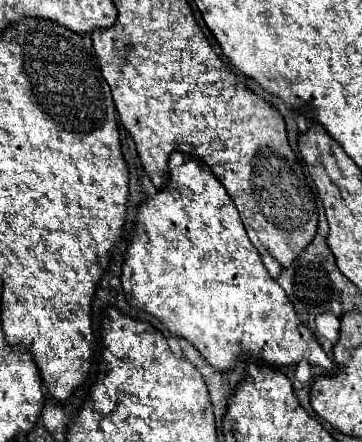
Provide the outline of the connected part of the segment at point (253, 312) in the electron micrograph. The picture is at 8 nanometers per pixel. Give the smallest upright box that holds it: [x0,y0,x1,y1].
[120,152,334,370]

